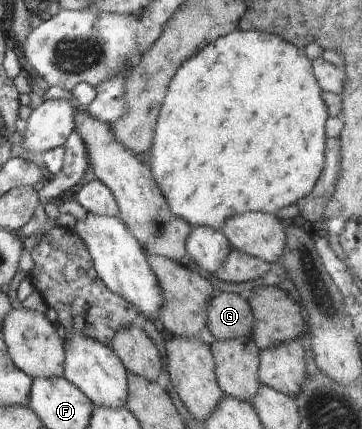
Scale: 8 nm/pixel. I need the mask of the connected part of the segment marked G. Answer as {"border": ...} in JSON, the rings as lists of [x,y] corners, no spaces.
{"border":[[[225,291],[214,292],[207,303],[207,328],[214,339],[250,337],[254,318],[244,298]]]}

